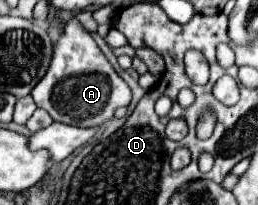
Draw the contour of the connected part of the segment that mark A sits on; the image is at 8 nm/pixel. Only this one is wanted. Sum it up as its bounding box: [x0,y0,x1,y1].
[31,18,131,128]

